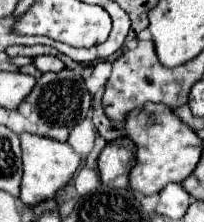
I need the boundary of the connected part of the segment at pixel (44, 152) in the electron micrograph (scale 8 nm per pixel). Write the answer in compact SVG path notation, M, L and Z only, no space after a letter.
M20 135L22 141L22 181L20 181L20 201L26 205L36 205L44 199L50 199L60 191L74 175L80 165L80 157L68 143L52 141L40 135Z

